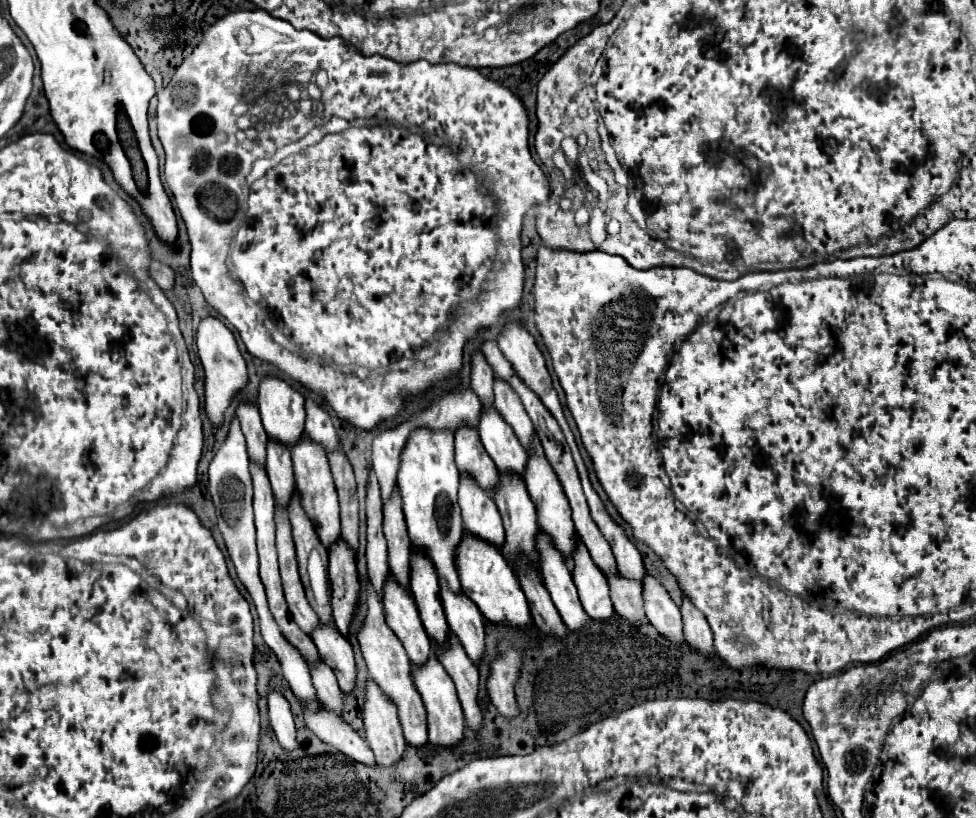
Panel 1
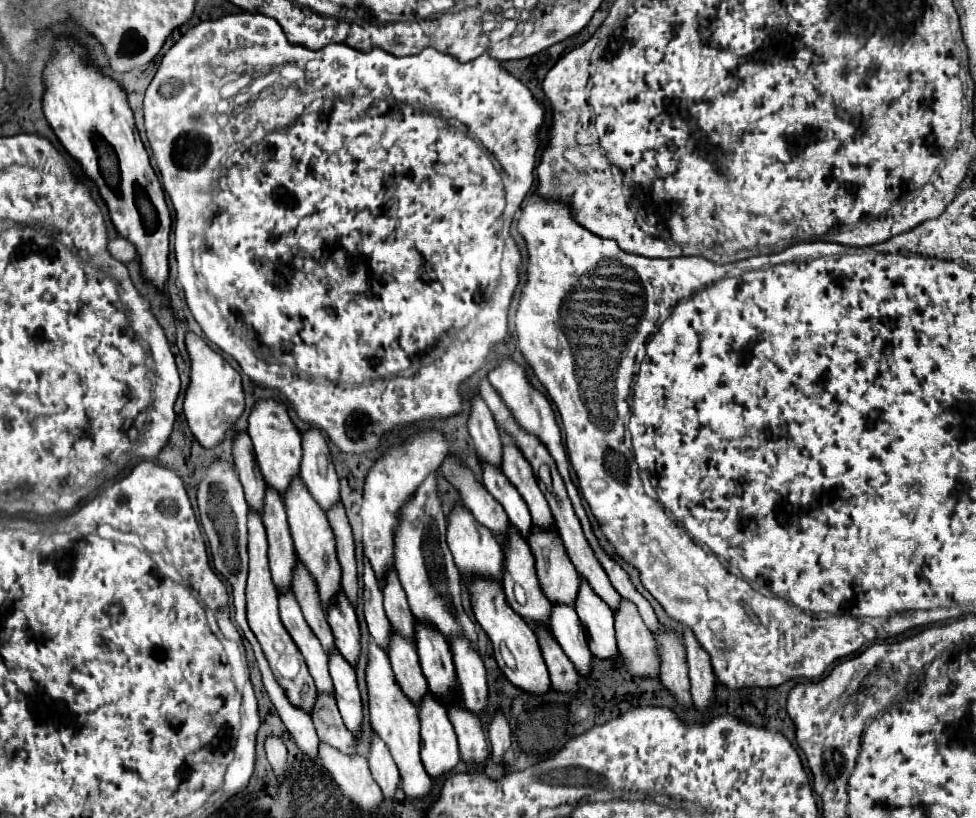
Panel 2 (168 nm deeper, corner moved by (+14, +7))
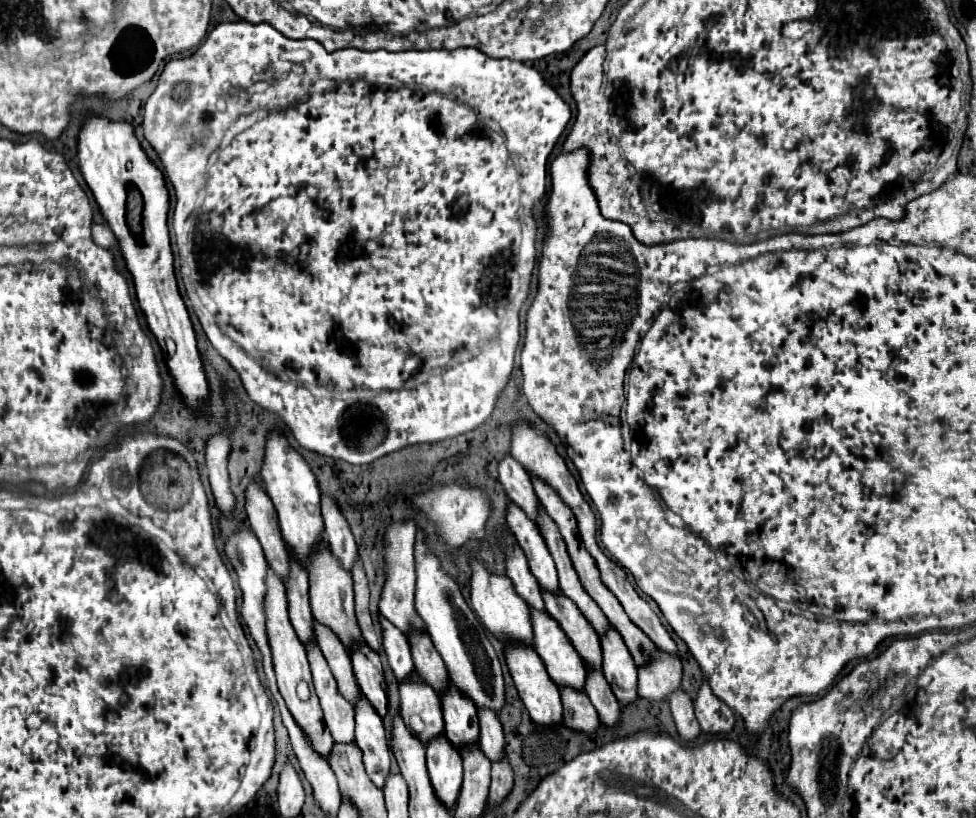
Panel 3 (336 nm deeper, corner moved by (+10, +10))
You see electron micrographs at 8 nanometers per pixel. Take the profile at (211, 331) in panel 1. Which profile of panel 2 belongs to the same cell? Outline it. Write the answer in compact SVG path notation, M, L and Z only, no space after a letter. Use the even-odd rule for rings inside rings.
M188 331L186 333L186 349L190 355L190 385L186 389L184 399L184 415L202 447L210 449L224 439L226 429L242 415L244 411L244 391L240 373L224 361L220 353L216 353L202 337Z

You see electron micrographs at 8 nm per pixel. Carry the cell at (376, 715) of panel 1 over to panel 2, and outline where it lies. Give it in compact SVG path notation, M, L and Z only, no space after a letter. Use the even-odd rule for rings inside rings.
M372 733L368 765L370 765L372 777L380 785L382 793L386 797L392 797L396 791L396 785L400 781L400 773L398 773L398 767L394 765L394 759L390 757L390 749L386 749L386 743L378 737L378 733Z

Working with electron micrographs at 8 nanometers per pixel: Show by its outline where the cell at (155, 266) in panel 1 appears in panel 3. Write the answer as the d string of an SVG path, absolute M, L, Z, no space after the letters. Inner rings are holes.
M92 224L92 238L102 248L110 248L110 246L118 244L116 236L112 234L112 230L106 224Z

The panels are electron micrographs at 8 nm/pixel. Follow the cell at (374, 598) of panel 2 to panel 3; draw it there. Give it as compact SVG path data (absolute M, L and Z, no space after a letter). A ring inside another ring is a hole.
M380 616L380 622L382 622L382 646L386 650L386 656L388 656L388 662L398 678L398 682L406 680L410 674L414 674L414 662L412 662L412 652L410 652L410 646L408 646L408 640L402 636L402 632L394 630L394 626L390 626L390 622L386 622L382 616Z

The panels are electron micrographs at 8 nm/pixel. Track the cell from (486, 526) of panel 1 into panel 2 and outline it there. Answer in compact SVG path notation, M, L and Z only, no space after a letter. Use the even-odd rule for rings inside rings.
M464 505L454 507L448 515L448 547L450 547L454 561L464 579L472 579L476 575L486 575L486 577L492 577L498 581L502 579L504 555L502 555L498 541L494 541L494 535L490 533L490 529L486 529L484 525L478 525L478 521L474 521L474 515Z

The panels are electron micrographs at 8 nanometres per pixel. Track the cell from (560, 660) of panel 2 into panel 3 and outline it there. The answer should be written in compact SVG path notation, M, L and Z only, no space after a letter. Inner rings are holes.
M562 688L560 694L564 704L564 724L570 726L570 730L594 734L594 730L600 726L600 718L590 698L584 692L576 692L572 688Z

